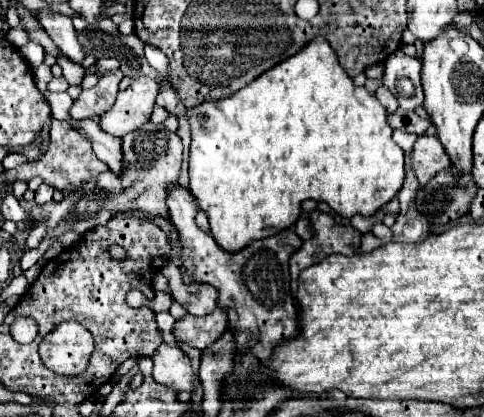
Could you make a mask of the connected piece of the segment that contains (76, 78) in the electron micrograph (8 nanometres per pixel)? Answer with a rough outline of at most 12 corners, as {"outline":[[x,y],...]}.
{"outline":[[59,58],[63,76],[71,86],[81,86],[83,66],[75,66],[67,58]]}

